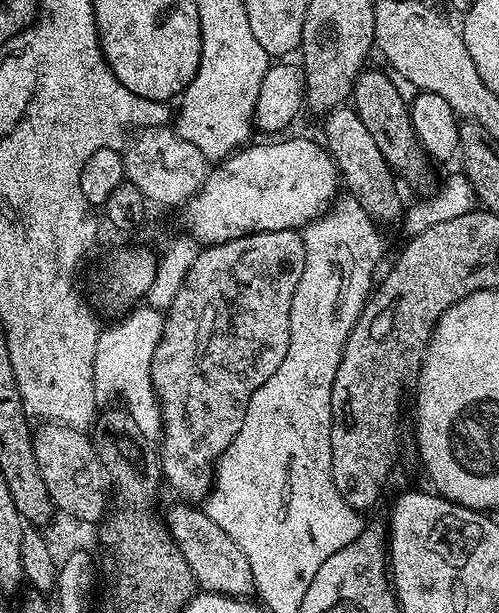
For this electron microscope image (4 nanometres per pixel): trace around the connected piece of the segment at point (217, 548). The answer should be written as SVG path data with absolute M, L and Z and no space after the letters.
M176 501L166 514L166 526L172 535L172 542L176 544L182 557L186 557L201 592L237 597L253 594L250 561L246 561L246 553L242 553L242 549L238 549L238 545L234 545L227 533L220 526L214 525L214 521L210 521L208 514L199 506Z

